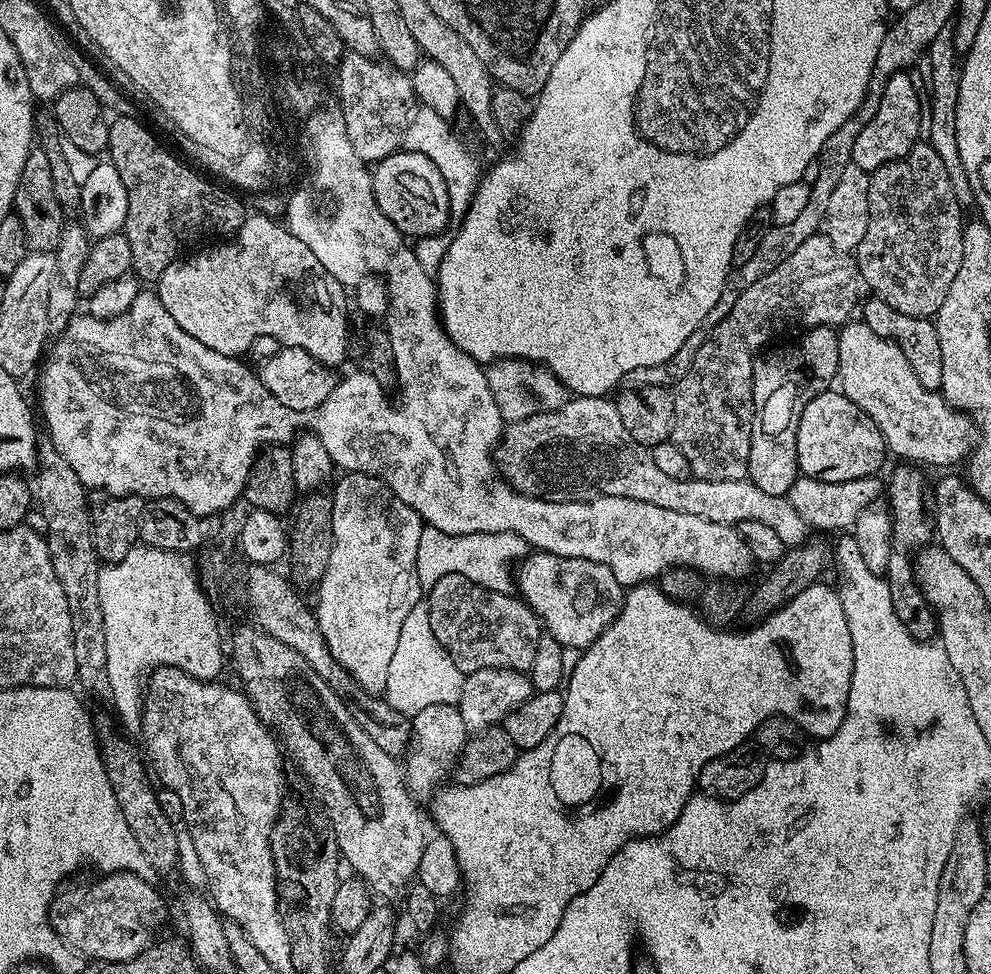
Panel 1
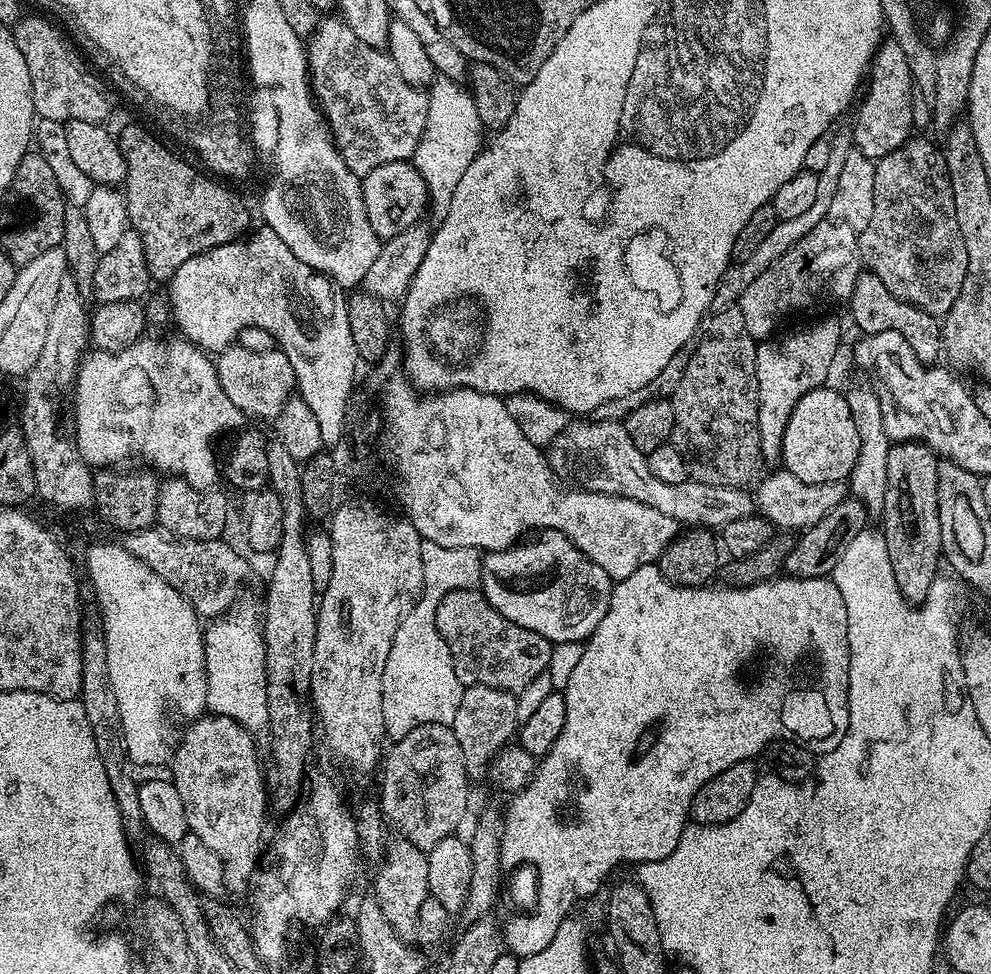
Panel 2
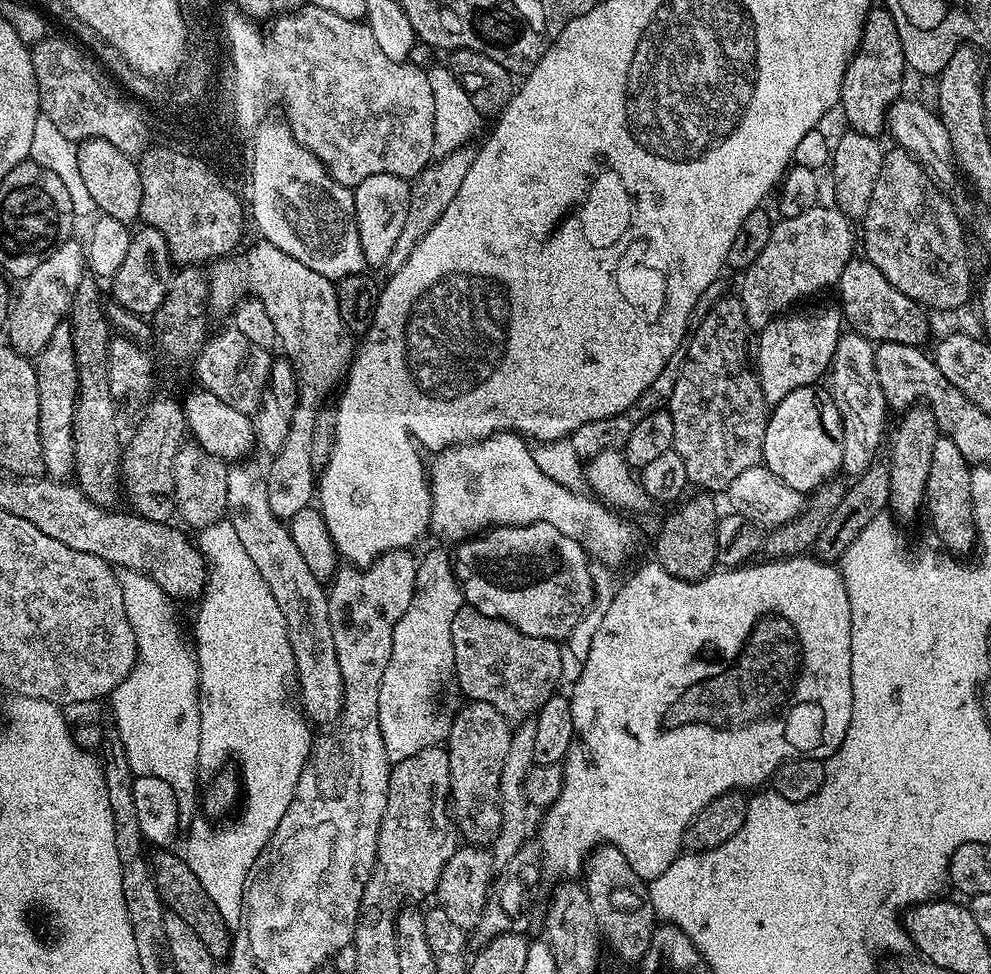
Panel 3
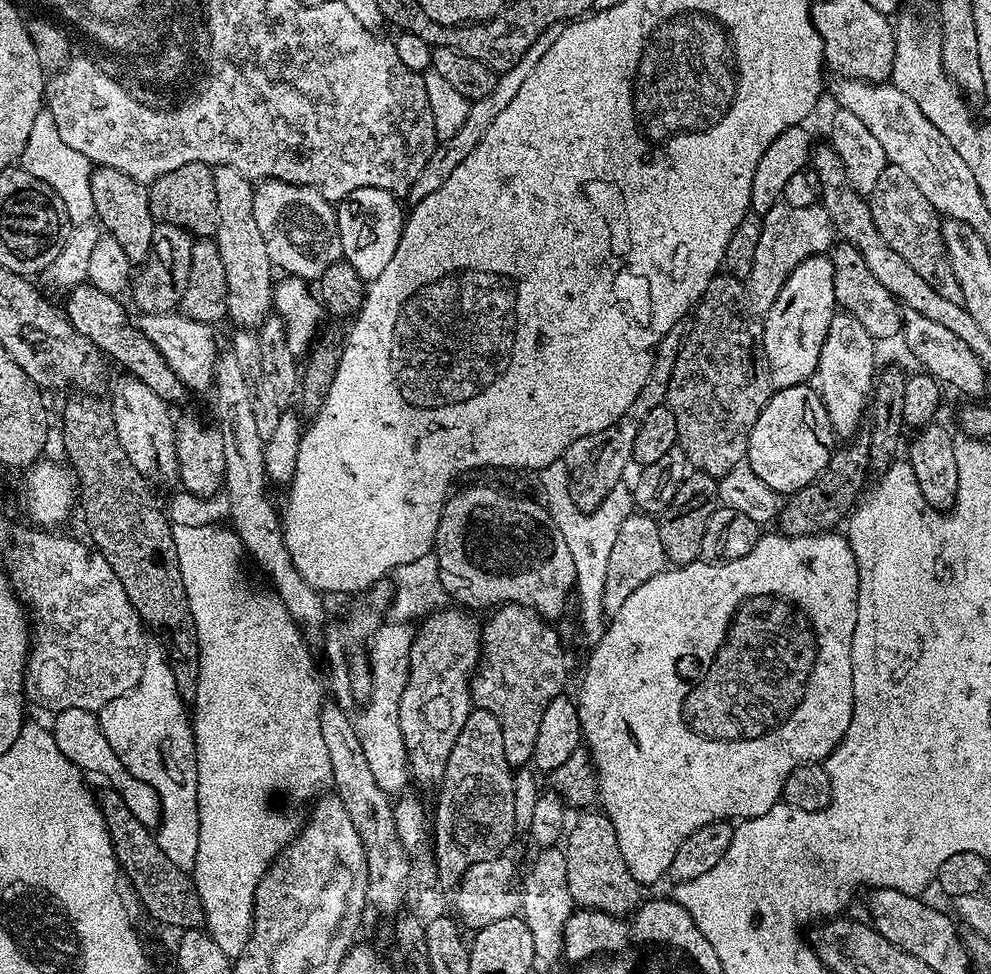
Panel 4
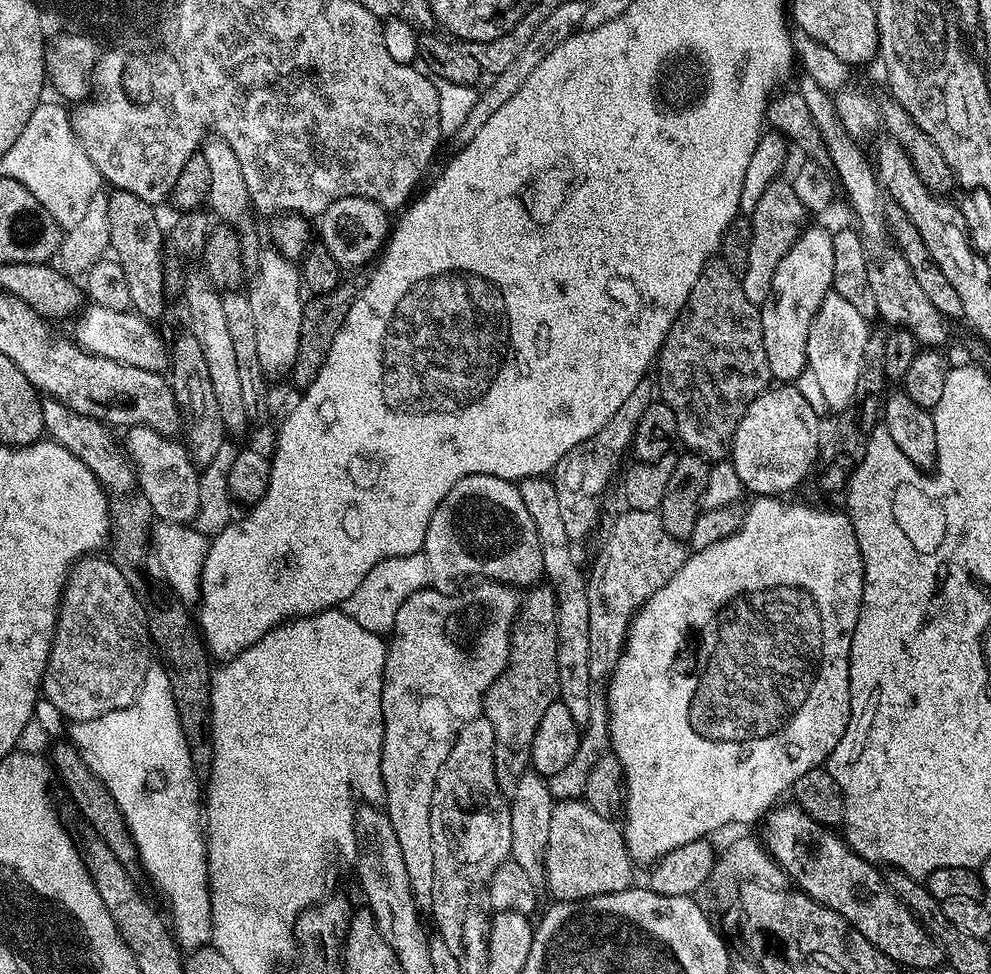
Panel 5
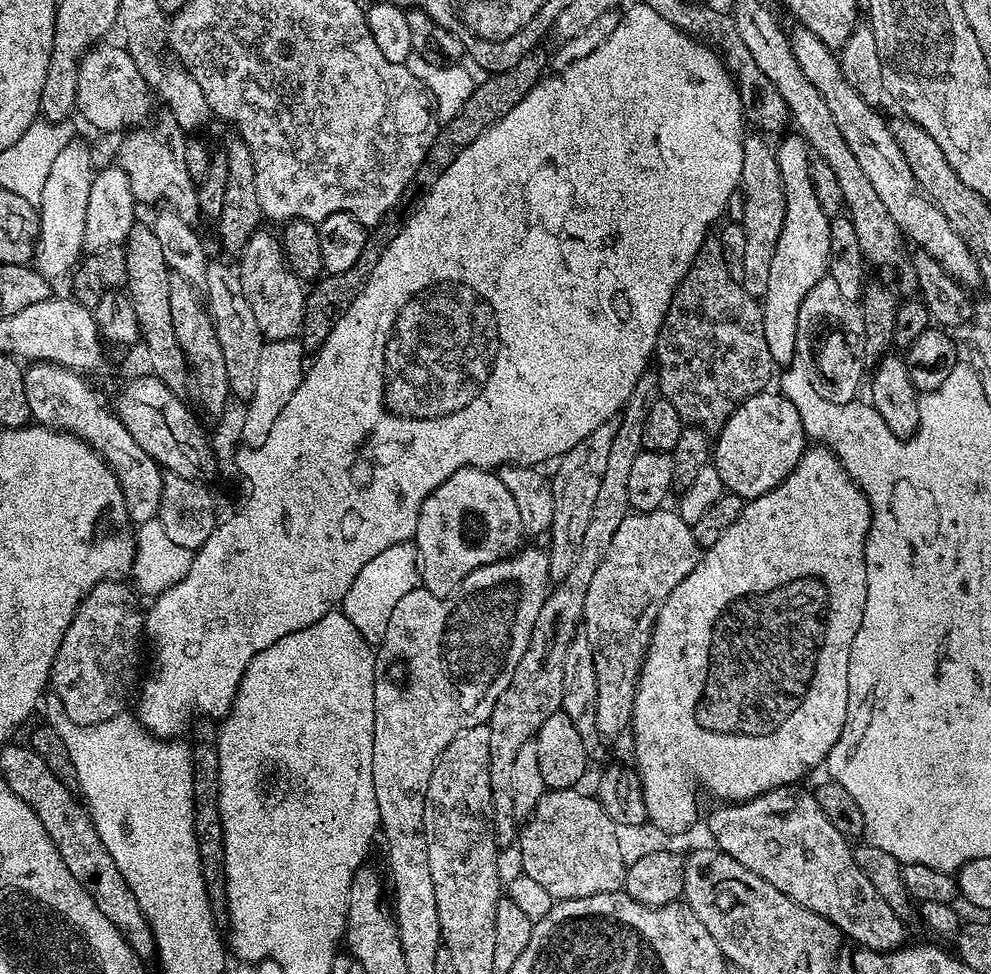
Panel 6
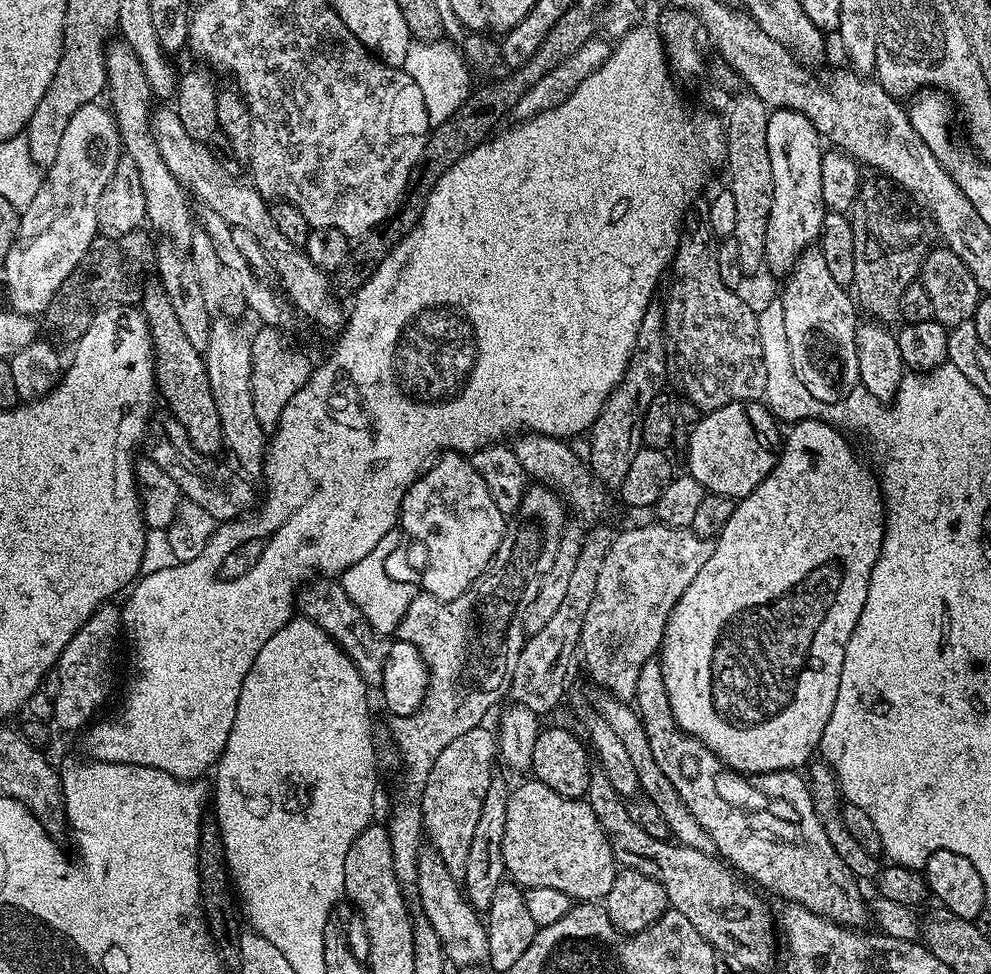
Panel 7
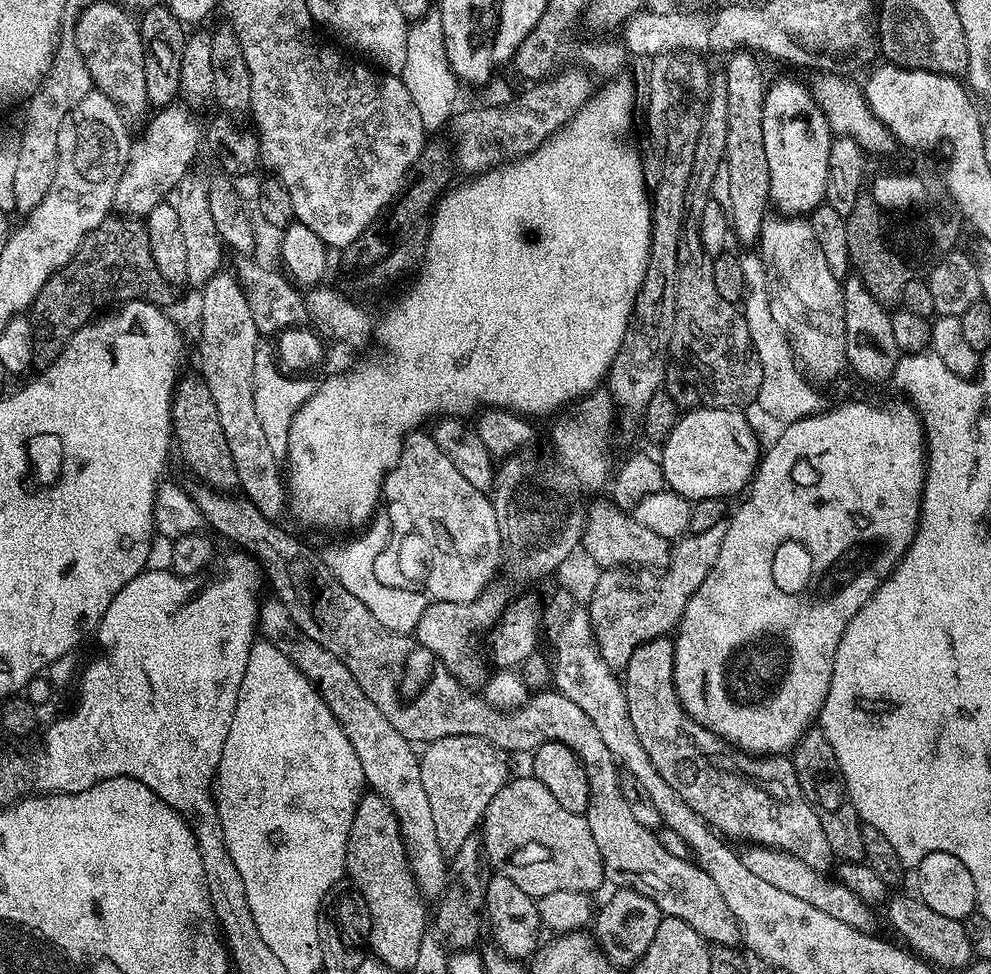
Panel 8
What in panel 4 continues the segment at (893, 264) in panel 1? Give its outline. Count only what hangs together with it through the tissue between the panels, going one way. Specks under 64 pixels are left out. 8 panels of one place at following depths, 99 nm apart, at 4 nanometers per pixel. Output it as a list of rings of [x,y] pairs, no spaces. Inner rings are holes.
[[[888,163],[878,177],[878,186],[874,186],[872,195],[867,197],[870,206],[870,214],[874,214],[874,226],[878,226],[882,238],[890,242],[893,250],[898,250],[926,282],[930,282],[938,294],[942,294],[951,300],[962,301],[962,290],[955,277],[952,276],[952,268],[948,264],[948,253],[944,250],[942,238],[941,217],[926,202],[922,190],[914,186],[913,180],[903,170],[898,170],[896,164]]]

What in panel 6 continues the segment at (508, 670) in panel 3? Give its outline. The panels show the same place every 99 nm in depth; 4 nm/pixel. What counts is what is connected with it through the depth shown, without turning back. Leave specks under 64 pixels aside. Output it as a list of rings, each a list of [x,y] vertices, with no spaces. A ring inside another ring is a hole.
[[[649,370],[638,378],[634,390],[630,394],[627,404],[622,409],[619,417],[620,425],[614,434],[614,442],[610,445],[610,455],[606,461],[606,474],[602,474],[602,486],[598,486],[598,495],[594,498],[594,510],[590,513],[590,523],[586,526],[586,535],[582,538],[582,550],[578,554],[578,563],[574,570],[566,574],[564,580],[559,581],[549,591],[548,597],[544,599],[542,610],[538,614],[538,622],[534,622],[534,630],[530,634],[530,642],[526,646],[526,654],[522,654],[522,662],[518,662],[518,670],[514,670],[514,678],[510,678],[510,686],[498,698],[494,706],[491,718],[487,725],[490,730],[490,794],[492,795],[492,826],[497,845],[504,846],[517,839],[518,836],[518,817],[514,814],[514,789],[513,771],[514,761],[518,755],[518,749],[523,743],[535,737],[536,732],[550,718],[550,714],[561,711],[562,709],[562,674],[566,666],[566,650],[570,650],[570,642],[581,631],[584,619],[584,603],[586,602],[586,590],[590,590],[590,578],[594,578],[594,570],[598,570],[598,562],[610,550],[610,542],[614,539],[614,534],[618,526],[630,515],[628,503],[630,494],[626,487],[626,481],[630,478],[630,470],[634,463],[634,458],[642,451],[642,426],[648,413],[648,407],[658,398],[658,377],[655,371]]]

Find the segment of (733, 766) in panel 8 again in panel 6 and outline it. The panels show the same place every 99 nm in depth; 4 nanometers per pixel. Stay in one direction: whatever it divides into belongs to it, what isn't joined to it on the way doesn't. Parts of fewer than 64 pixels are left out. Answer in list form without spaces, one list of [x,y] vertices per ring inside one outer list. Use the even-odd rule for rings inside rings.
[[[800,786],[771,788],[768,792],[755,796],[752,800],[724,802],[716,807],[720,808],[714,809],[708,816],[708,832],[716,839],[713,840],[715,847],[719,848],[721,852],[730,854],[730,858],[734,858],[742,866],[746,866],[746,870],[758,874],[758,878],[766,878],[766,882],[770,882],[770,886],[774,886],[774,890],[782,890],[782,894],[786,894],[786,898],[794,898],[794,902],[798,902],[798,906],[806,906],[806,910],[814,910],[814,914],[822,914],[822,918],[826,918],[835,928],[840,929],[847,939],[849,936],[860,948],[869,948],[872,952],[892,952],[905,943],[905,921],[900,920],[898,914],[894,914],[894,910],[890,910],[890,906],[886,906],[882,894],[878,894],[878,890],[868,881],[866,874],[862,874],[862,870],[858,870],[858,862],[854,862],[853,845],[850,843],[849,837],[843,836],[841,832],[834,830],[834,826],[830,826],[830,818],[826,818],[826,814],[822,814],[822,806],[818,806],[816,797],[811,791],[803,792]]]

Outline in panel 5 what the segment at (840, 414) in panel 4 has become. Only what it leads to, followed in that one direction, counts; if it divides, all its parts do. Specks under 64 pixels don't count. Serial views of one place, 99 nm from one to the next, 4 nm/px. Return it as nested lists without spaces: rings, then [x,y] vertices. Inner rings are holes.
[[[831,291],[826,298],[822,298],[822,306],[818,306],[818,314],[814,314],[814,322],[810,322],[810,336],[806,338],[806,358],[808,359],[807,371],[810,373],[811,379],[814,381],[814,388],[820,391],[820,396],[835,410],[843,410],[852,405],[854,399],[854,390],[858,390],[858,374],[862,371],[862,350],[866,350],[866,342],[870,335],[869,321],[862,318],[862,314],[858,314],[858,310],[854,310],[854,306],[850,306],[850,302],[846,302],[846,298],[842,298],[838,293]]]

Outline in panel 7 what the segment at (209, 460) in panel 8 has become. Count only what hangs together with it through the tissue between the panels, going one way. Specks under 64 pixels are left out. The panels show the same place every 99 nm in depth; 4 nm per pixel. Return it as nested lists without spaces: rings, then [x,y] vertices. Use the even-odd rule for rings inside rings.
[[[145,283],[138,307],[150,330],[159,399],[168,403],[167,411],[182,426],[182,430],[186,430],[190,446],[204,456],[215,457],[216,451],[224,448],[222,418],[218,418],[218,406],[214,406],[214,390],[210,390],[210,378],[206,374],[201,349],[186,339],[186,333],[178,323],[178,314],[174,314],[174,305],[170,298],[166,298],[166,290],[160,283]]]

